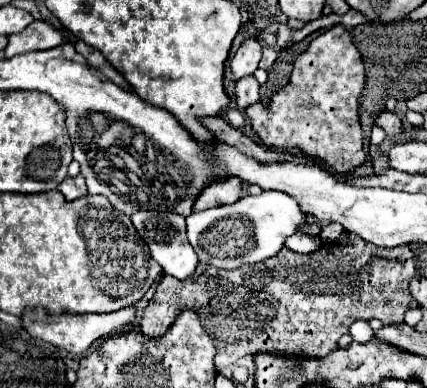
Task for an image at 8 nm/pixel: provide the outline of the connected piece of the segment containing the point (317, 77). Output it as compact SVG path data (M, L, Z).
M334 26L310 42L310 48L296 58L290 82L272 94L270 104L254 110L250 106L244 110L246 116L256 118L254 132L260 136L262 144L274 148L300 148L308 158L322 162L330 172L350 174L354 168L366 162L366 152L362 146L362 128L358 120L358 98L364 88L364 64L358 48L352 44L350 34L344 26Z

